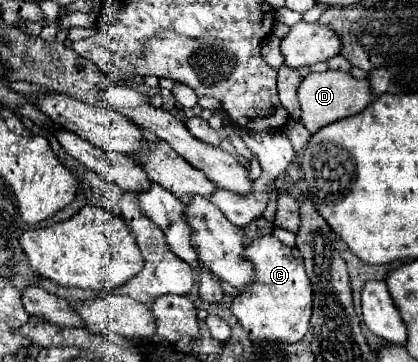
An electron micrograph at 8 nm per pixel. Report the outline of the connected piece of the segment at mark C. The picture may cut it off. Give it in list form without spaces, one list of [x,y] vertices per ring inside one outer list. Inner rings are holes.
[[[260,236],[250,242],[248,256],[256,266],[258,280],[238,294],[232,302],[232,314],[240,320],[242,328],[252,338],[298,342],[306,336],[312,316],[312,286],[304,270],[304,258],[298,248],[284,246],[278,238]],[[294,254],[294,256],[292,256]]]

